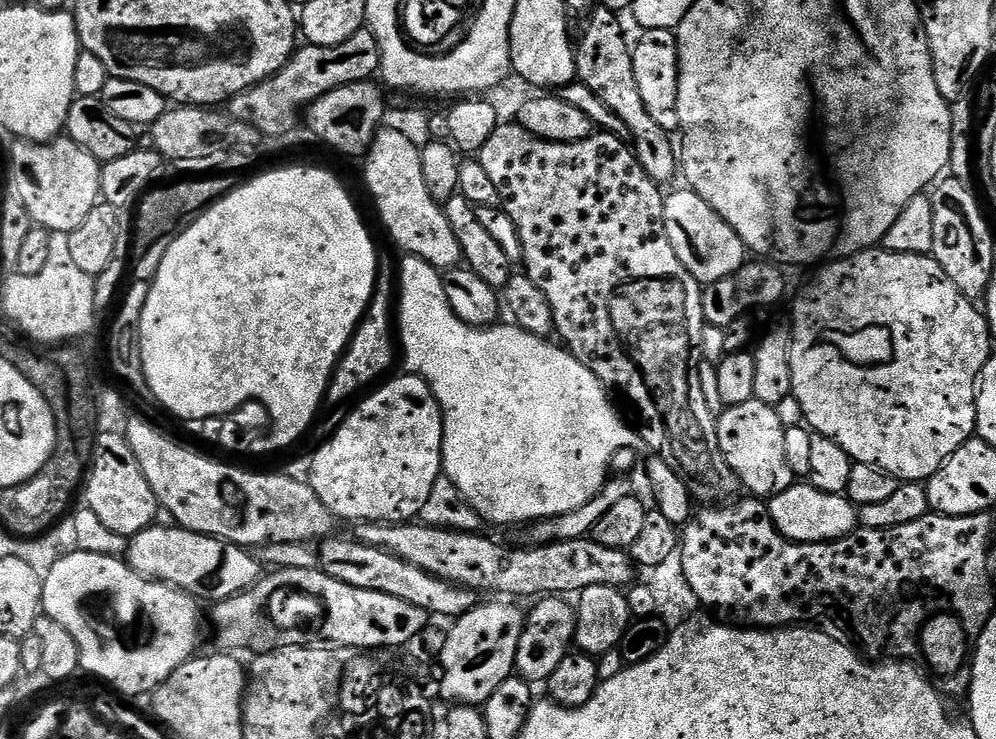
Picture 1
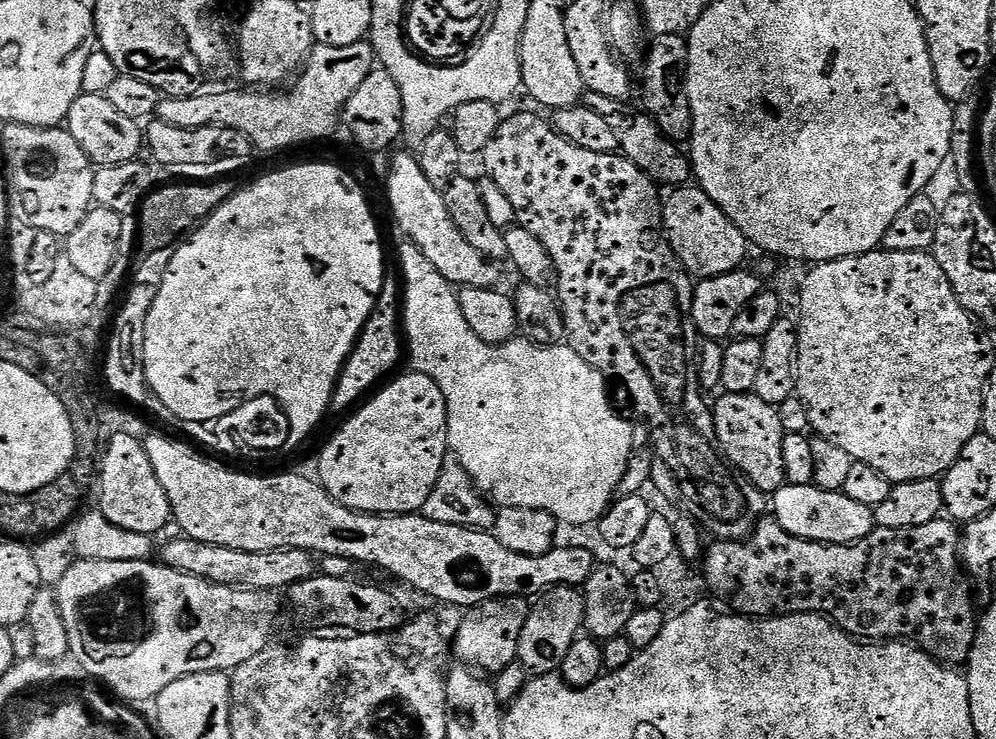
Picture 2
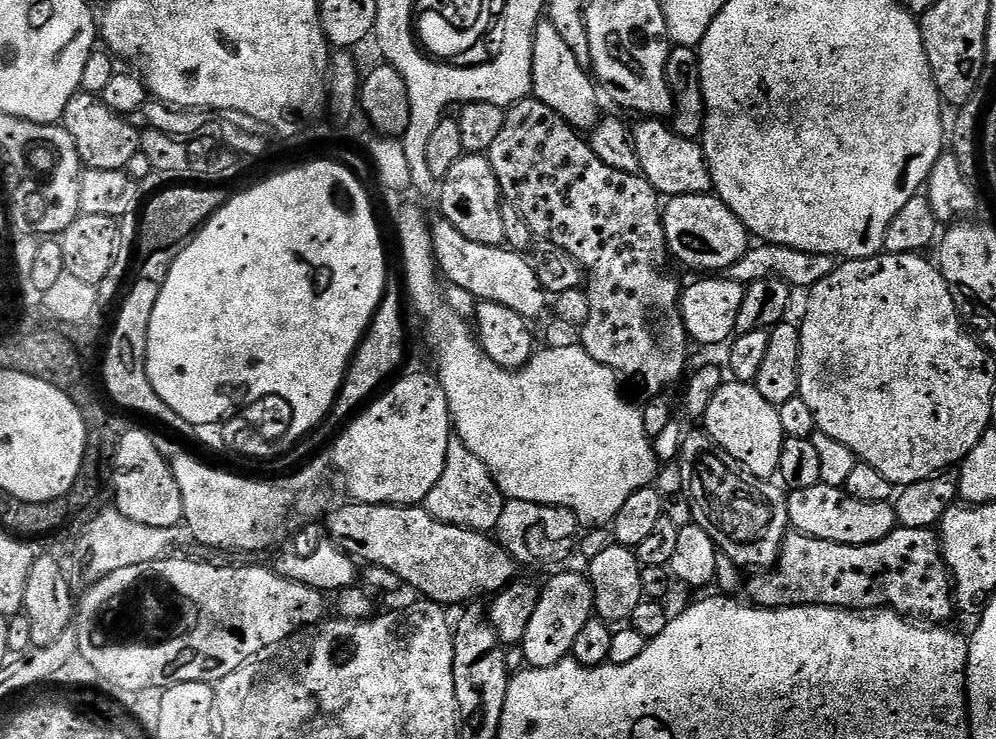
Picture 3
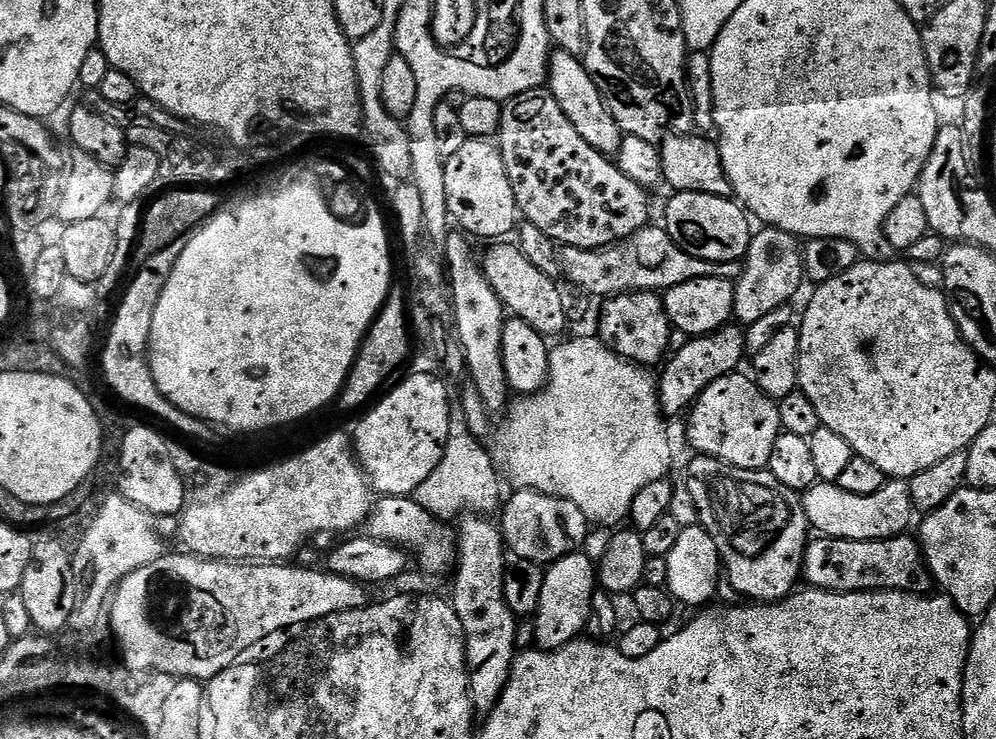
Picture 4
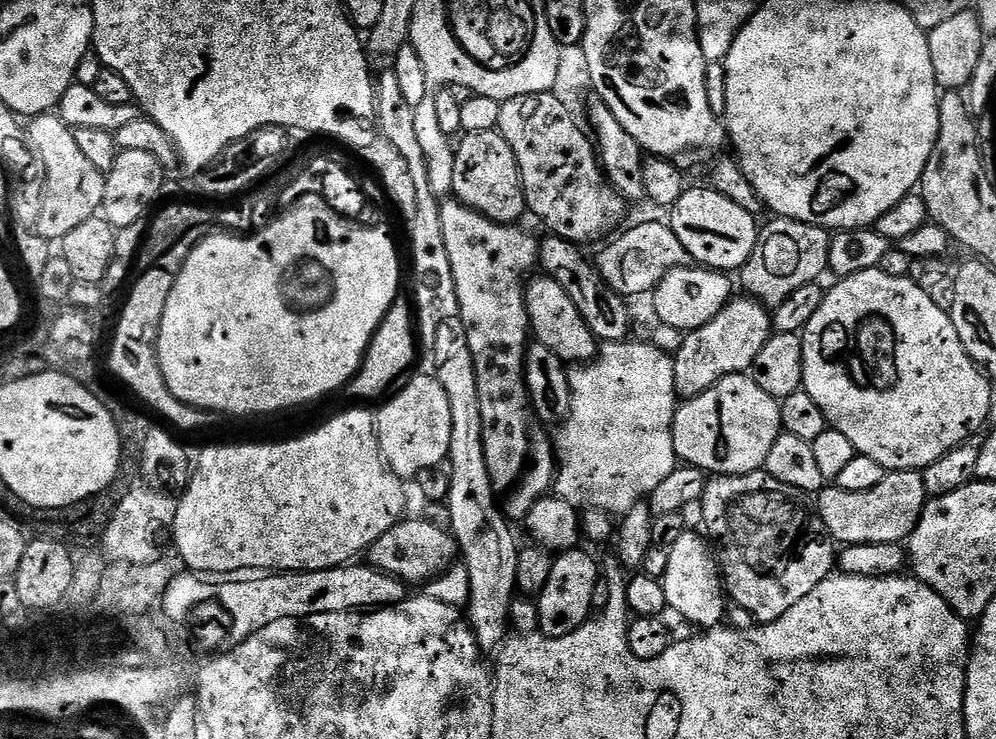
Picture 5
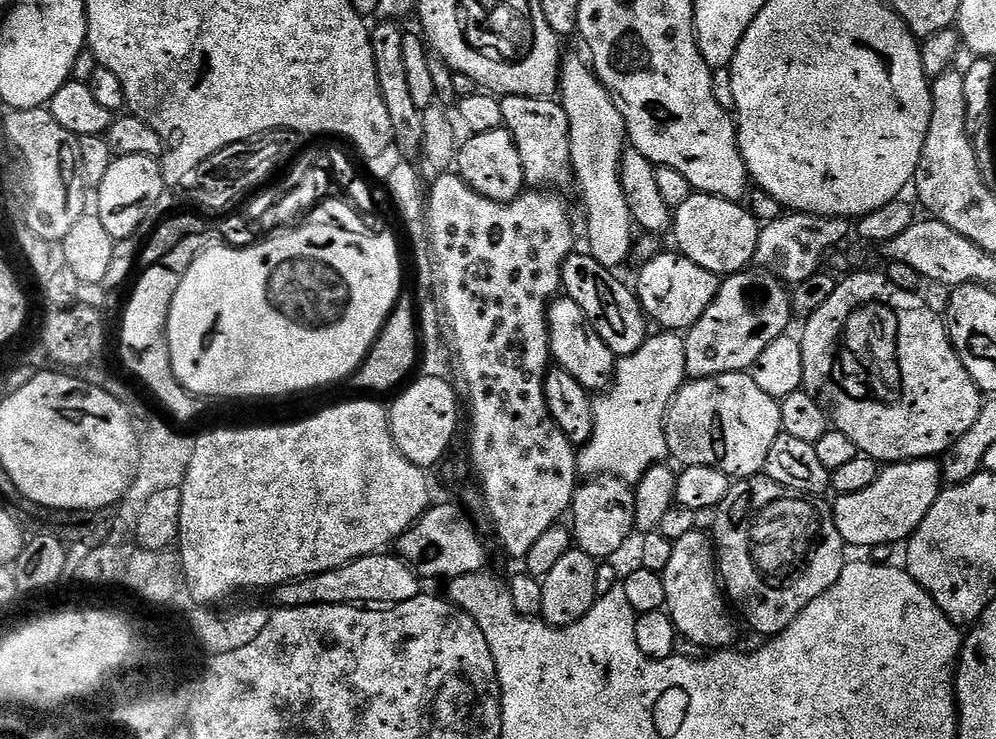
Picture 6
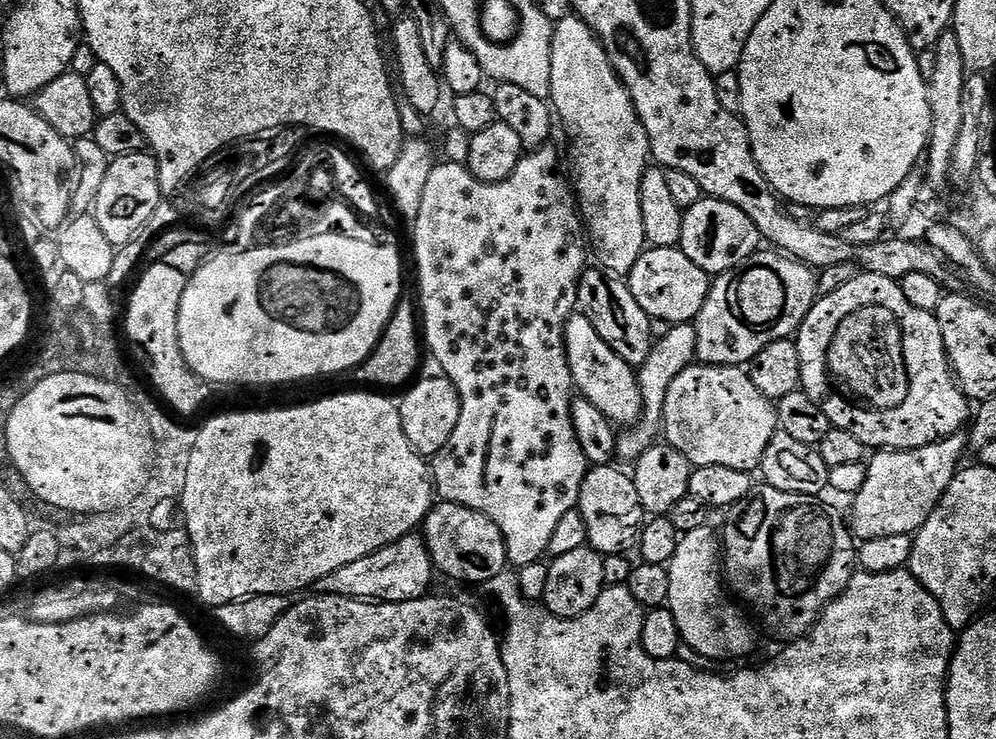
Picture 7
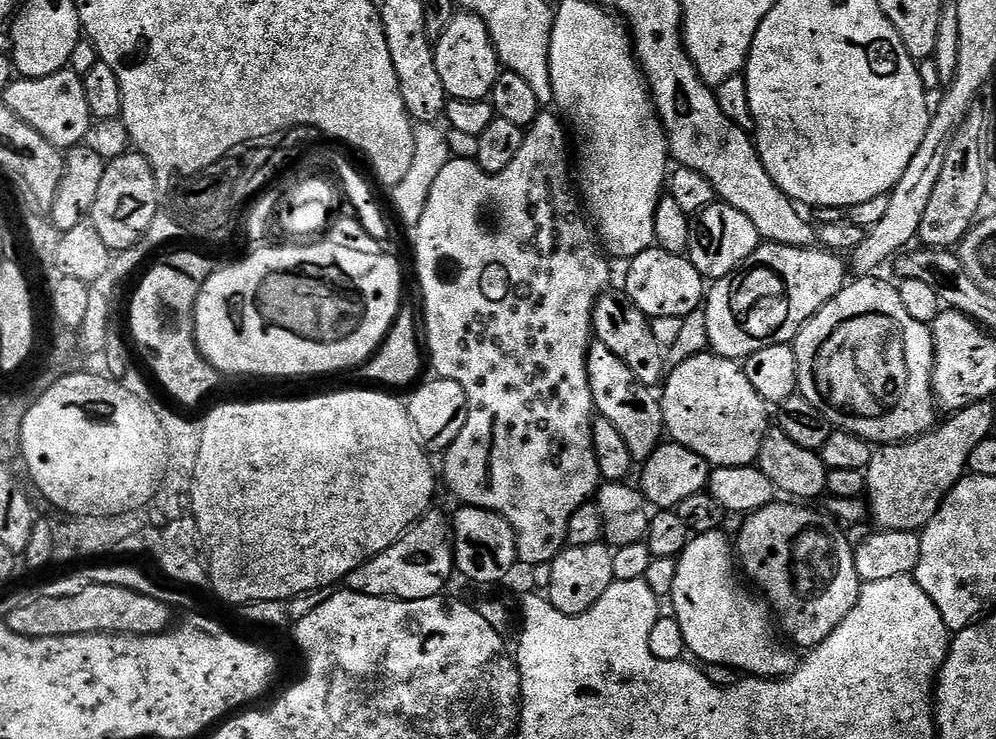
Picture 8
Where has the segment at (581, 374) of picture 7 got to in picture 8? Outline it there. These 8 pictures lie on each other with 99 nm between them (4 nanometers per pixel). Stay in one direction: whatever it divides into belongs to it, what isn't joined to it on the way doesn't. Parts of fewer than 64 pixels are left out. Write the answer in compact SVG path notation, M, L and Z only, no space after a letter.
M599 342L593 343L588 353L588 377L597 413L609 420L622 438L626 438L633 461L648 460L666 436L664 412L660 409L657 393L655 396L651 387L636 381L634 374L630 374L630 366L626 366L618 354Z

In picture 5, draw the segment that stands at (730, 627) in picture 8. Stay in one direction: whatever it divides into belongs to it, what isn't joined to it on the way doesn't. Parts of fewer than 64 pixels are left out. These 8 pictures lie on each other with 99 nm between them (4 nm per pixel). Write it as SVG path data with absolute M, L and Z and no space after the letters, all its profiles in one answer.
M689 530L682 534L682 538L678 538L678 542L674 542L672 548L668 549L670 566L666 566L666 574L662 583L668 608L672 612L676 611L682 619L697 624L697 629L707 630L717 627L723 621L720 619L724 616L726 589L717 557L709 541L703 535L701 536L695 530Z

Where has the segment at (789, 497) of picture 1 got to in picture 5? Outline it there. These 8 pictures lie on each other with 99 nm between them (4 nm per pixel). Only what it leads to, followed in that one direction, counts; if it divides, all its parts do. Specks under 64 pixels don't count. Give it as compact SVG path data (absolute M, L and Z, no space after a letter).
M888 472L874 490L851 492L828 486L819 493L818 511L828 535L837 545L900 544L918 526L930 497L920 472Z

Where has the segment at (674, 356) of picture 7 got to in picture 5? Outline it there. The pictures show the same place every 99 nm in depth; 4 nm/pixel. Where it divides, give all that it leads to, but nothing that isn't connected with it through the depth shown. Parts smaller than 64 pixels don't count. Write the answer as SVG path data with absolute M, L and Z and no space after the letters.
M632 339L609 340L601 343L596 359L573 367L568 378L570 390L572 391L572 409L568 419L558 428L558 432L560 432L560 440L558 436L558 475L554 481L554 492L557 497L567 500L580 510L596 509L609 514L626 513L635 504L641 503L654 490L658 490L660 483L664 479L670 478L672 471L678 467L676 451L674 450L674 438L672 437L672 423L676 417L678 407L678 397L674 386L674 359L669 353L667 356L656 344L643 344L640 340Z

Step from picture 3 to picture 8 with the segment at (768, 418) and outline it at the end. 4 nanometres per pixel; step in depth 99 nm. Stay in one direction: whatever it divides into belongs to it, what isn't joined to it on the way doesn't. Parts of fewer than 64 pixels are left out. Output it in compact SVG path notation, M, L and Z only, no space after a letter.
M705 350L698 356L681 360L676 369L667 373L663 381L664 396L660 400L660 409L664 412L664 427L667 435L677 444L689 448L698 454L709 466L717 468L747 468L755 465L760 459L760 447L770 431L768 425L769 405L750 386L750 378L746 378L743 367L735 360L727 360L712 355Z

